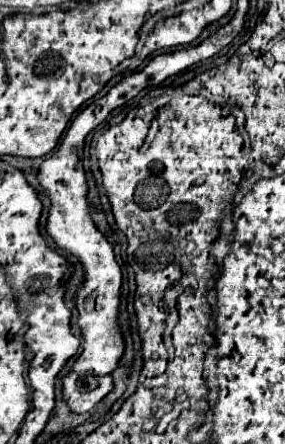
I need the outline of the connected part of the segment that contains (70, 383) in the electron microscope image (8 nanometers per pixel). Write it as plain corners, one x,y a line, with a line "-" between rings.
69,373
63,379
63,397
67,401
67,405
71,407
73,413
85,413
91,407
95,407
111,389
113,389
113,377
111,375
103,375
97,377
97,387
95,389
81,389
79,387
79,379
83,375
79,373

